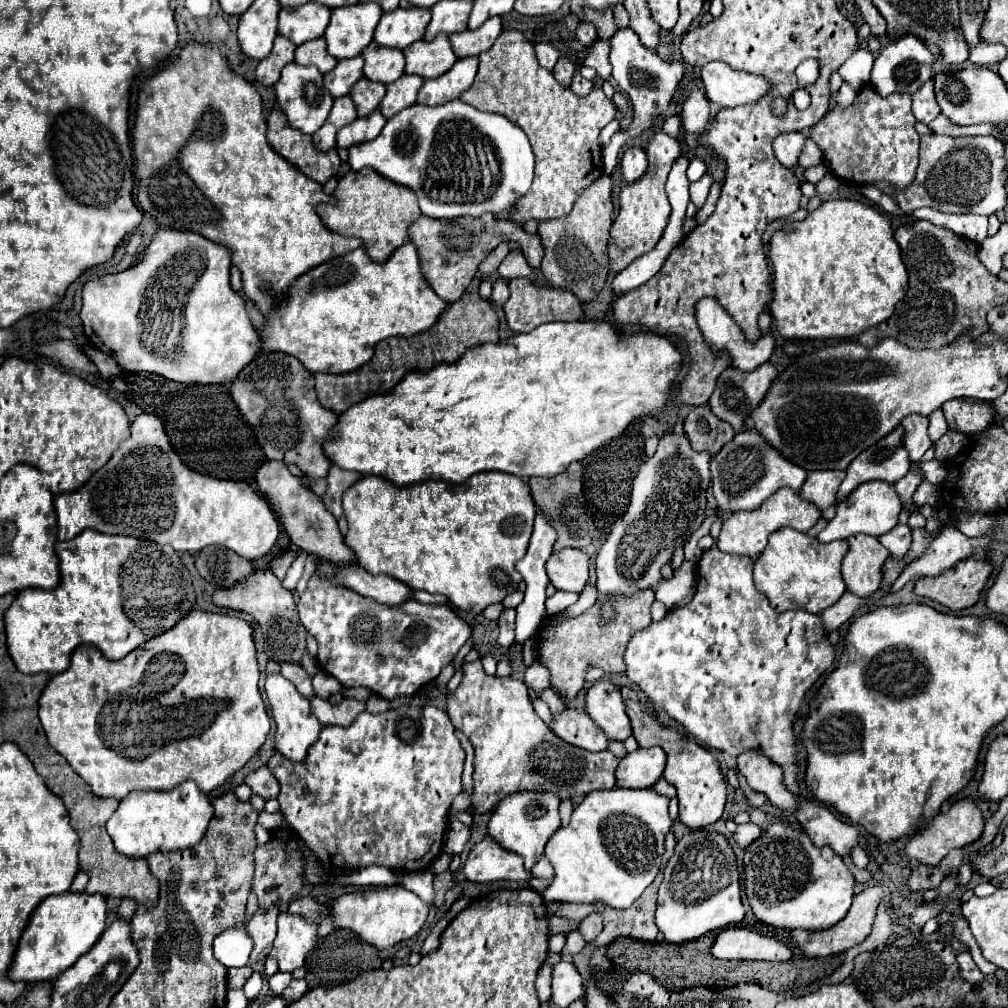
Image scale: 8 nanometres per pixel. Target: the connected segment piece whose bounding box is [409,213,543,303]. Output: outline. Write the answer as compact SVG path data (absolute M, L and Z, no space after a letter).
M485 213L481 217L455 217L455 219L431 219L423 215L421 219L417 219L417 223L409 227L409 237L419 251L425 279L429 281L433 291L437 291L439 297L445 299L447 303L455 303L457 299L461 299L471 279L475 277L479 263L485 261L485 257L501 241L517 241L531 267L539 267L543 257L539 235L529 235L525 233L523 227L515 225L513 221L497 219L491 213Z

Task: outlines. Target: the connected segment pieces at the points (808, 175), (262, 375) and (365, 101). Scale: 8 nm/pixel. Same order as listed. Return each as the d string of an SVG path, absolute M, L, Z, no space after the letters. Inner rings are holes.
M815 165L815 167L811 167L811 169L805 169L805 179L811 181L811 183L817 183L817 181L823 179L827 173L829 173L829 171L827 171L825 165Z
M277 351L263 353L241 371L241 377L229 385L229 389L241 415L253 427L267 457L269 447L287 447L283 461L295 463L301 469L301 483L307 489L311 489L317 479L327 477L331 461L323 451L323 443L337 425L337 415L319 403L313 373L309 373L297 357Z
M365 77L359 79L353 85L353 89L351 89L351 97L355 101L359 117L365 117L365 115L373 113L379 107L381 99L385 97L385 91L387 91L387 85L381 85L381 83L375 83L375 81L367 81Z

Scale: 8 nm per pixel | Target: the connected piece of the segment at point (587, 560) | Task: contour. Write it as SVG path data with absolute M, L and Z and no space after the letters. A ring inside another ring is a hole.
M561 549L555 551L547 561L549 581L561 591L581 593L589 581L591 557L581 549Z

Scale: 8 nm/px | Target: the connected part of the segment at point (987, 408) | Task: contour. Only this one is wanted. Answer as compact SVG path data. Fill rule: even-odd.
M955 399L947 401L947 405L941 409L945 413L949 429L965 435L977 435L995 421L995 409L991 403L987 405L973 399Z

